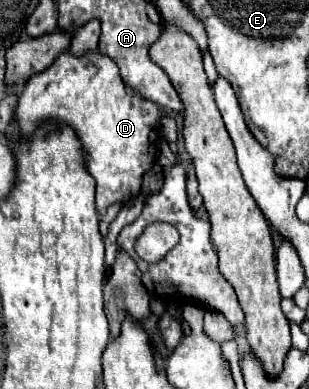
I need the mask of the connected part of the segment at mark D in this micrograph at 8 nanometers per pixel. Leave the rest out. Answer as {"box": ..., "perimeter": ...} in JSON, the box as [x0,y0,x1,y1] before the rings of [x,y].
{"box":[18,49,160,213],"perimeter":[[[98,49],[80,57],[62,51],[48,69],[32,75],[18,99],[18,129],[22,135],[32,135],[44,119],[66,121],[78,133],[86,149],[86,167],[96,179],[96,205],[100,213],[112,203],[128,201],[140,193],[142,177],[152,167],[160,143],[160,109],[124,85],[118,65],[108,55]]]}

